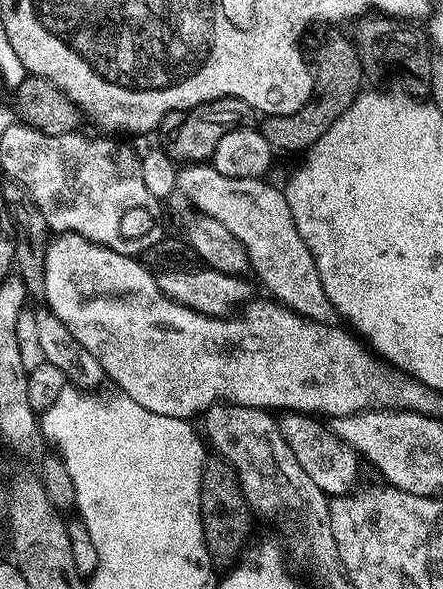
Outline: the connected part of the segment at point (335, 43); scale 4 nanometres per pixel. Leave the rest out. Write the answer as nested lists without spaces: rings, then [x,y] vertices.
[[[348,35],[334,36],[318,48],[318,61],[313,61],[314,94],[299,112],[291,116],[267,116],[260,124],[264,138],[270,143],[275,153],[302,152],[313,148],[314,143],[340,118],[342,108],[350,103],[358,85],[357,46]]]

